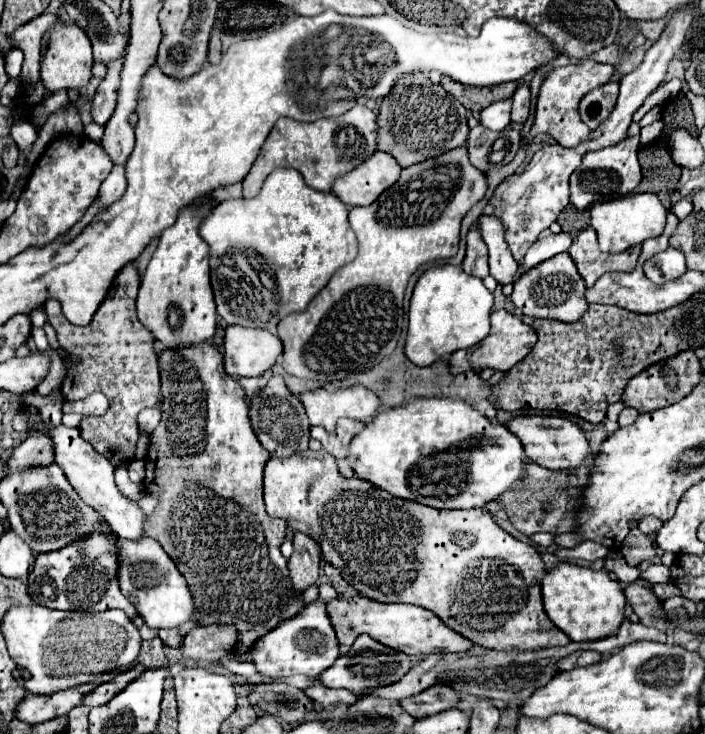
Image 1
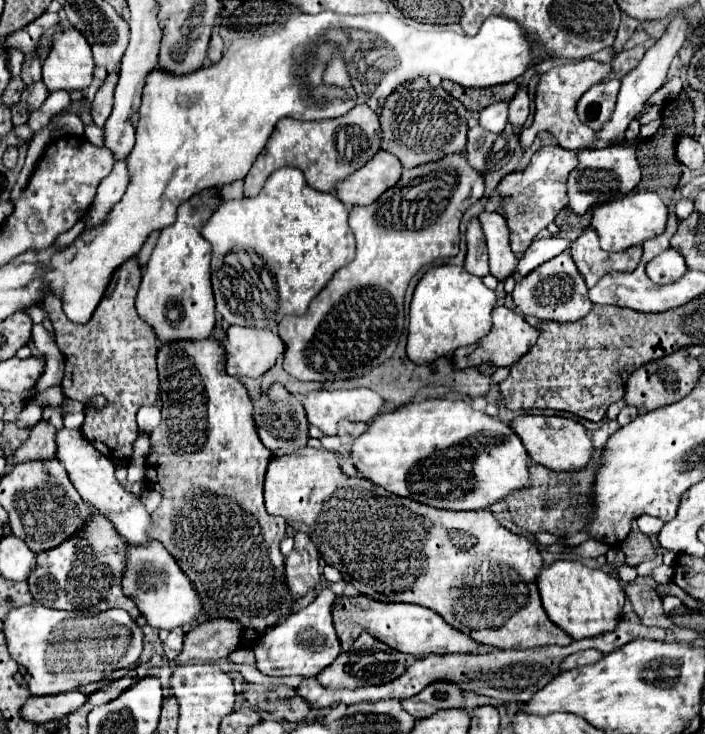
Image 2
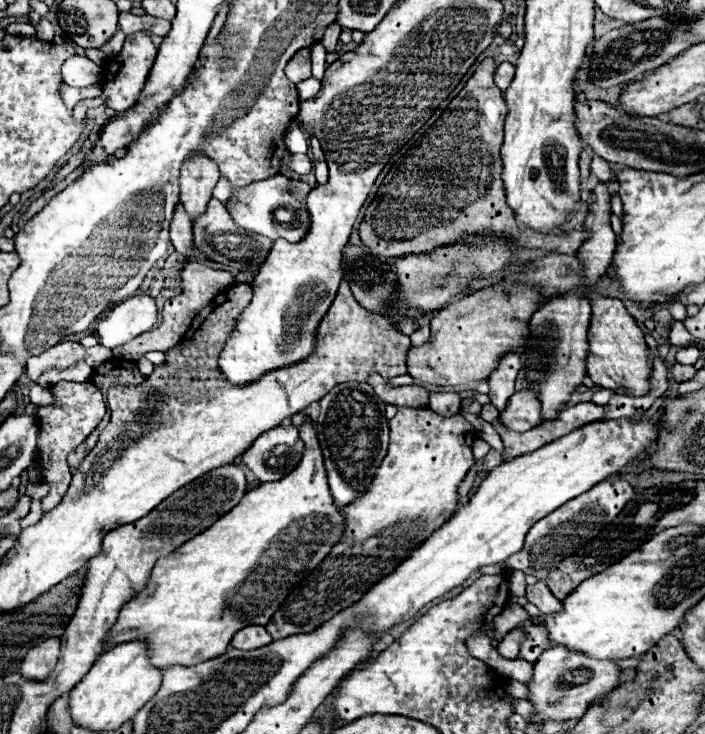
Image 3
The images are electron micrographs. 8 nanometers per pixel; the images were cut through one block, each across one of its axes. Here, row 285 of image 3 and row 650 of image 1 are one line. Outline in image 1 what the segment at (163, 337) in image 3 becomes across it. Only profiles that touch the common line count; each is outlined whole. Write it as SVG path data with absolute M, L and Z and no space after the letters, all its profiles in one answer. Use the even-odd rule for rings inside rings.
M210 624L192 628L182 640L182 656L186 660L218 662L228 656L238 644L238 630L234 624Z

